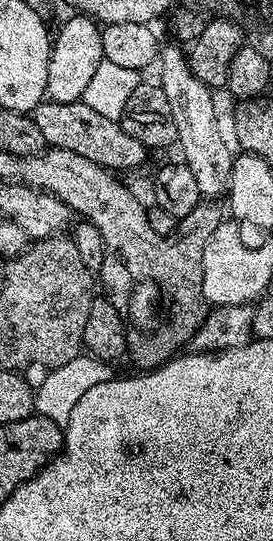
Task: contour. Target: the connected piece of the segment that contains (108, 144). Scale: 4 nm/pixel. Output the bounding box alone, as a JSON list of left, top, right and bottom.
[33,99,148,171]

